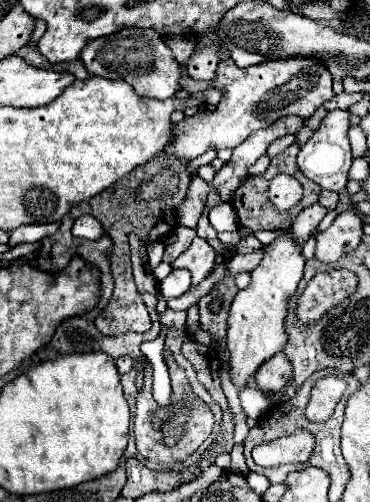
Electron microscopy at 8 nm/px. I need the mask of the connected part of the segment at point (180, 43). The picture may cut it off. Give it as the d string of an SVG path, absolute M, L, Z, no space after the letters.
M164 36L164 42L170 46L172 56L176 58L176 62L182 68L182 78L188 78L186 74L186 60L192 56L194 46L196 46L196 38L186 38L186 36Z

